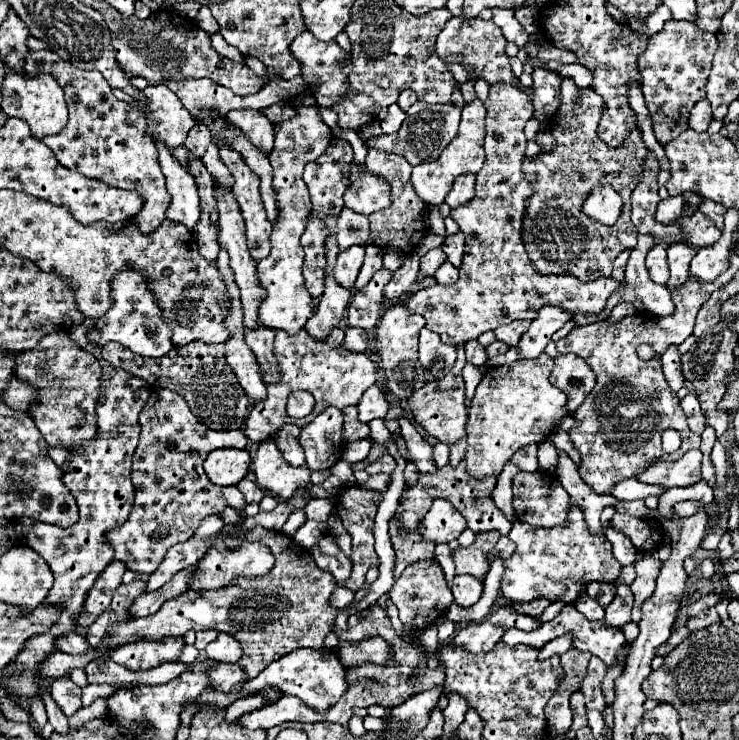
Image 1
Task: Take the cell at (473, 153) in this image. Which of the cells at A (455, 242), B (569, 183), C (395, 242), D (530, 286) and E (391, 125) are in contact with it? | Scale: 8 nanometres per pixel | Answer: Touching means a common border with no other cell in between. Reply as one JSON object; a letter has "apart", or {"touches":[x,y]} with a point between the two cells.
{"A":"apart","B":"apart","C":{"touches":[414,189]},"D":{"touches":[483,139]},"E":"apart"}

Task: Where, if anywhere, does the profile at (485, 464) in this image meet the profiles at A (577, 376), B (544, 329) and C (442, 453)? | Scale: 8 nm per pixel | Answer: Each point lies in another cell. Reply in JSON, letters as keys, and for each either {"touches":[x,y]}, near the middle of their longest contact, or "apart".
{"A":{"touches":[558,388]},"B":{"touches":[531,358]},"C":"apart"}

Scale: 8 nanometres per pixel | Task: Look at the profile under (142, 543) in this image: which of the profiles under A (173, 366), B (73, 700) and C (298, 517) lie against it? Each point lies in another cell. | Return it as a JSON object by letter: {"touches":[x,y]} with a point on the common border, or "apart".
{"A":{"touches":[192,411]},"B":"apart","C":"apart"}

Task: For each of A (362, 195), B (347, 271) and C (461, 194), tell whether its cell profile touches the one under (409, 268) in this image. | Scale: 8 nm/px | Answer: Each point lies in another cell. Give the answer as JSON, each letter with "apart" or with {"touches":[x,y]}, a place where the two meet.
{"A":"apart","B":"apart","C":"apart"}

